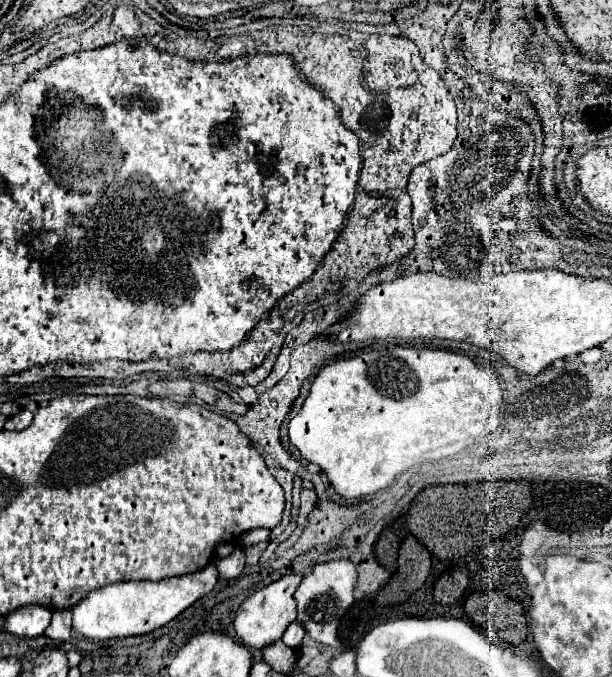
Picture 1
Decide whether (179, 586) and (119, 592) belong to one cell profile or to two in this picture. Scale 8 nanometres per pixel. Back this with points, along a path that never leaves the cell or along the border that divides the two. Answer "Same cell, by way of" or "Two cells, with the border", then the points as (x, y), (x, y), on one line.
Same cell, by way of (149, 596)

